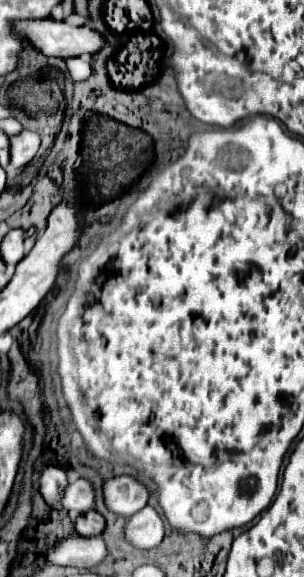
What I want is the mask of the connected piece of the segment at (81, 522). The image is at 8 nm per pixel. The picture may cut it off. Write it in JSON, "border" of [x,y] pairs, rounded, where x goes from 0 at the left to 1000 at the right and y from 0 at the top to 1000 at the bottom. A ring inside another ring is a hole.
{"border":[[[306,886],[306,889],[286,889],[273,896],[260,896],[247,903],[247,917],[260,927],[286,927],[286,931],[319,931],[345,920],[345,899],[326,886]]]}

